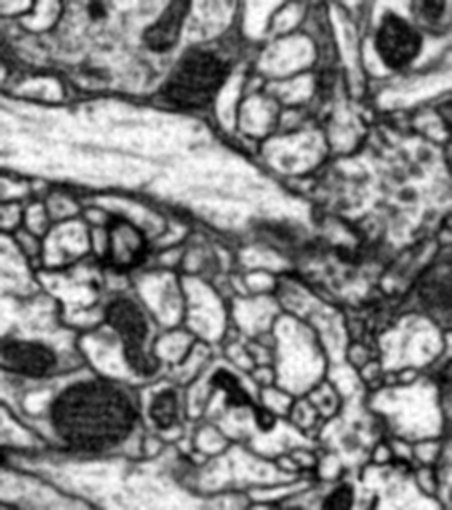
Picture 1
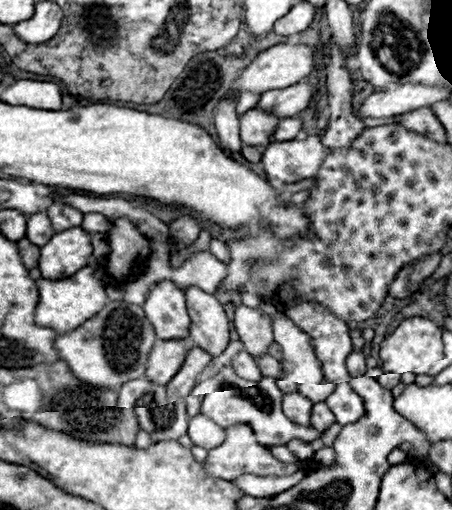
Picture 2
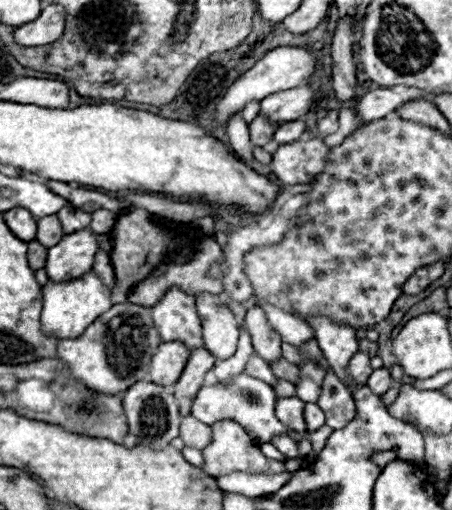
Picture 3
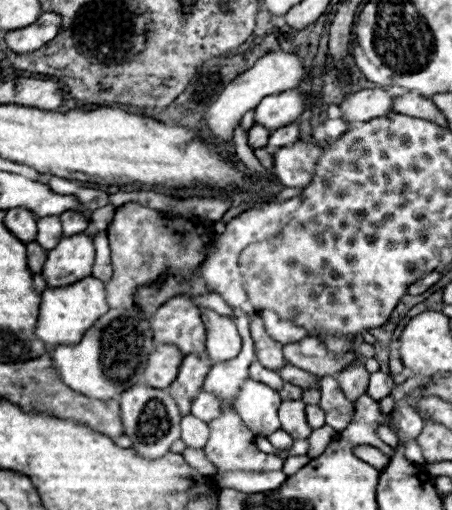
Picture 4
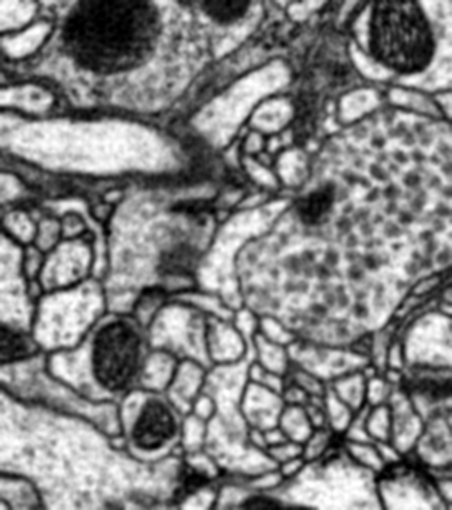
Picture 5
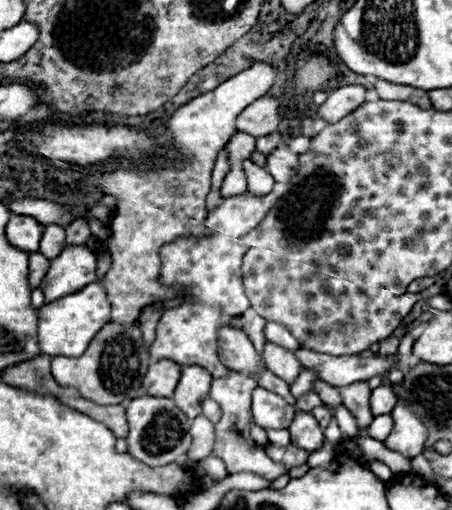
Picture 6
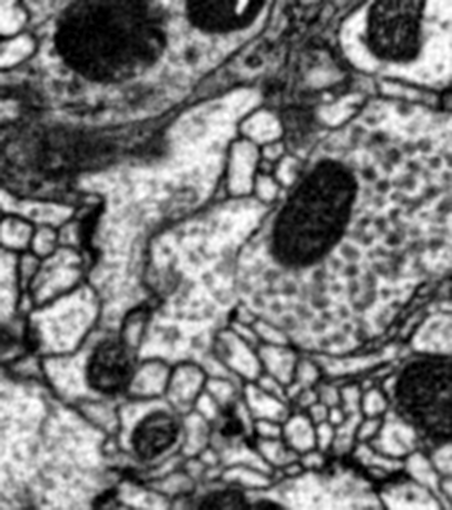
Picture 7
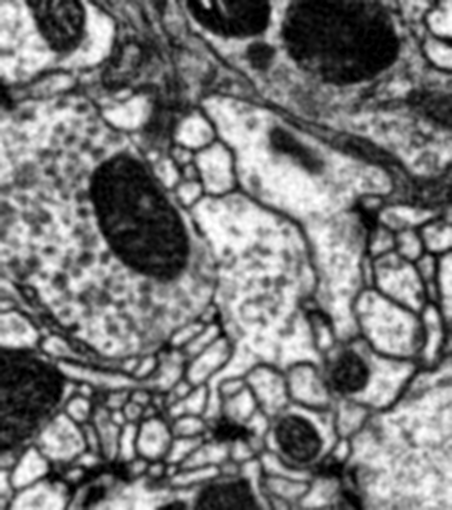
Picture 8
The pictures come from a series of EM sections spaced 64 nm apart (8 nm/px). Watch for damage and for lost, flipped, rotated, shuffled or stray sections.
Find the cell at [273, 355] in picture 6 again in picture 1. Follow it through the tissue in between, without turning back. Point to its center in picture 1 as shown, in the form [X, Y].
[253, 315]

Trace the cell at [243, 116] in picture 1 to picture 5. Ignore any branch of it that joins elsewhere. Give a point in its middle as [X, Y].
[256, 141]

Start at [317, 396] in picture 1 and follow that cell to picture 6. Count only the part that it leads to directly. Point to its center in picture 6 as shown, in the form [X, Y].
[347, 421]

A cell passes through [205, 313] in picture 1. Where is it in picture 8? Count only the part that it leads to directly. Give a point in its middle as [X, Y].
[201, 367]

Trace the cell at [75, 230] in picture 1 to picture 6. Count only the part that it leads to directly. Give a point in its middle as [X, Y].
[76, 267]

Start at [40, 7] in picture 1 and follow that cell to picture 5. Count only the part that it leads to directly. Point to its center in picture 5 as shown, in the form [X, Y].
[22, 44]

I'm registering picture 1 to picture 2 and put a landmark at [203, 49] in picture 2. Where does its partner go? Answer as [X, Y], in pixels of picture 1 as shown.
[202, 43]

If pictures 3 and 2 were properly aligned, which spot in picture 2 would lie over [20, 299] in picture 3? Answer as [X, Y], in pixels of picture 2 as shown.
[12, 300]

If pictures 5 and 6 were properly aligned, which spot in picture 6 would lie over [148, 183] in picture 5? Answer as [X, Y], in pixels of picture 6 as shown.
[141, 180]

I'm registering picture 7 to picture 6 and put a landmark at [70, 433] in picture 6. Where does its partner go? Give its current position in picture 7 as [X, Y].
[63, 430]

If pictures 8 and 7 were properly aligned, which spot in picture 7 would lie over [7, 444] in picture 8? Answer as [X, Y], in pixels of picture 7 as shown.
[444, 444]

